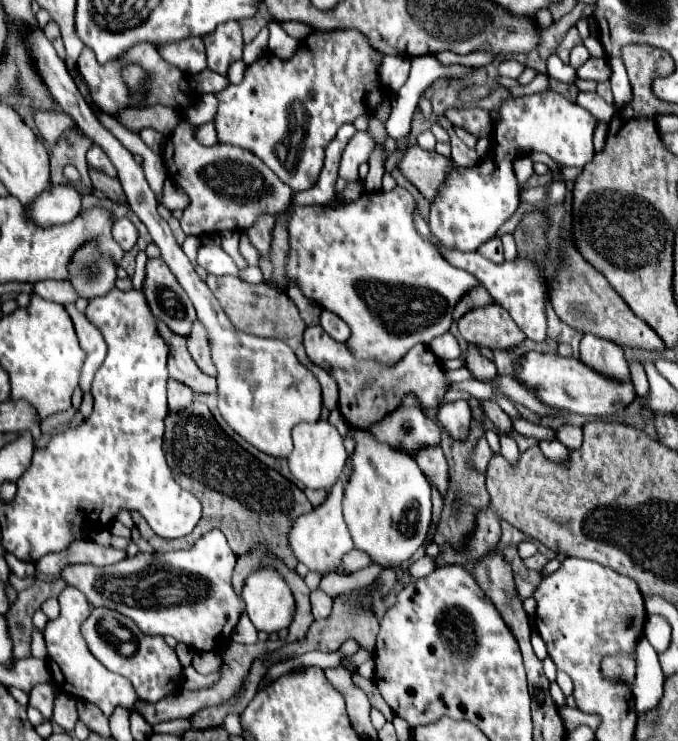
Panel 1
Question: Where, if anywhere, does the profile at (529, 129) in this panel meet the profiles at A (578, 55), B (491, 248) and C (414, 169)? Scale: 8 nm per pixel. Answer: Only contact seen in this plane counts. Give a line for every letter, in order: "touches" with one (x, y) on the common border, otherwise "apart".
A: apart
B: touches (484, 242)
C: touches (443, 184)

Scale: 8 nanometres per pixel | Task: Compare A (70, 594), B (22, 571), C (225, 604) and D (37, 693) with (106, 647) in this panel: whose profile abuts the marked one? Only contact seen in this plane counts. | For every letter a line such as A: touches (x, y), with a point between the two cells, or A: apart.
A: touches (98, 659)
B: apart
C: touches (128, 618)
D: apart

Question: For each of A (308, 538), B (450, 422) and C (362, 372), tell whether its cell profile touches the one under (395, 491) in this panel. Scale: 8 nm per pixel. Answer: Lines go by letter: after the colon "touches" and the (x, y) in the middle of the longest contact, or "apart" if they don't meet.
A: touches (341, 505)
B: apart
C: touches (358, 428)

